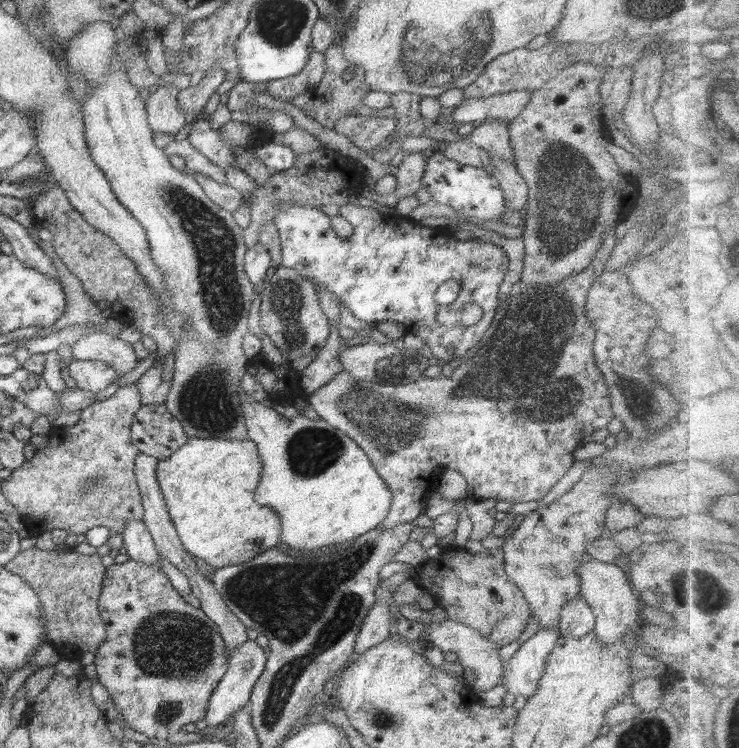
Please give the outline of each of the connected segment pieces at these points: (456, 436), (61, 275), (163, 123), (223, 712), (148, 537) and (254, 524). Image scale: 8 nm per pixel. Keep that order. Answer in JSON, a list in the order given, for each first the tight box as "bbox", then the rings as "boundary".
[{"bbox":[308,227,616,530],"boundary":[[[610,227],[605,232],[599,251],[595,253],[593,262],[587,270],[566,277],[559,284],[550,284],[546,288],[541,286],[532,286],[523,288],[518,297],[510,298],[508,295],[501,304],[497,306],[494,314],[494,322],[488,328],[488,332],[482,336],[480,344],[462,358],[462,362],[451,362],[454,368],[451,377],[428,377],[420,376],[416,381],[410,381],[404,386],[395,386],[392,384],[368,384],[364,381],[356,381],[349,375],[347,370],[339,372],[326,386],[311,393],[308,402],[314,408],[315,412],[323,421],[331,424],[334,428],[343,431],[350,438],[353,438],[370,457],[377,473],[392,491],[393,501],[387,517],[379,524],[380,530],[386,530],[399,524],[411,523],[416,517],[424,513],[425,505],[433,488],[438,488],[439,476],[447,468],[460,471],[467,480],[468,497],[475,499],[492,499],[495,501],[506,500],[506,502],[530,502],[530,500],[539,501],[546,496],[546,493],[570,470],[575,459],[573,452],[580,445],[586,442],[589,434],[594,430],[607,427],[610,421],[615,418],[611,405],[608,385],[605,383],[602,371],[597,367],[593,353],[593,344],[595,341],[595,330],[592,322],[587,317],[585,301],[592,283],[605,271],[605,264],[609,260],[610,251],[615,246],[616,227]]]},{"bbox":[33,241,108,338],"boundary":[[[40,241],[40,244],[40,248],[46,250],[46,256],[52,260],[52,264],[56,268],[56,272],[58,272],[58,281],[61,282],[64,288],[67,305],[64,314],[54,324],[44,327],[41,332],[37,332],[33,337],[42,338],[61,328],[75,324],[94,323],[105,325],[108,318],[102,315],[96,301],[87,294],[82,281],[62,263],[62,259],[57,256],[52,243]]]},{"bbox":[145,75,186,135],"boundary":[[[175,75],[164,79],[164,85],[156,86],[157,91],[145,99],[148,124],[154,132],[176,135],[186,127],[185,111],[179,108],[177,94],[180,89],[171,85]]]},{"bbox":[204,640,269,730],"boundary":[[[248,640],[242,646],[238,646],[232,654],[229,654],[228,671],[209,698],[209,705],[204,717],[208,725],[215,726],[218,730],[222,729],[226,718],[230,718],[233,716],[233,712],[247,706],[254,685],[265,670],[269,654],[266,654],[264,650],[265,648],[261,648],[255,641]]]},{"bbox":[121,518,161,570],"boundary":[[[131,518],[121,532],[126,554],[132,560],[156,566],[161,570],[159,552],[151,532],[141,520]]]},{"bbox":[155,437,280,569],"boundary":[[[189,437],[167,460],[159,460],[155,473],[167,509],[184,548],[192,555],[221,569],[239,565],[280,545],[280,517],[271,508],[255,501],[255,490],[261,481],[263,464],[257,444],[248,440]]]}]

